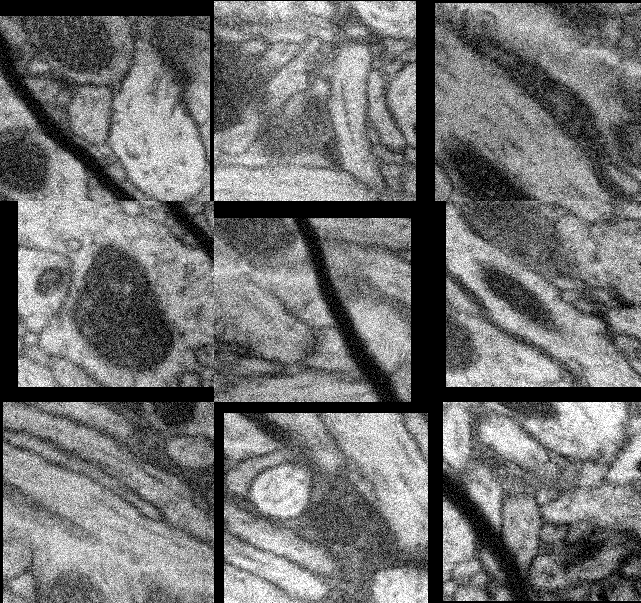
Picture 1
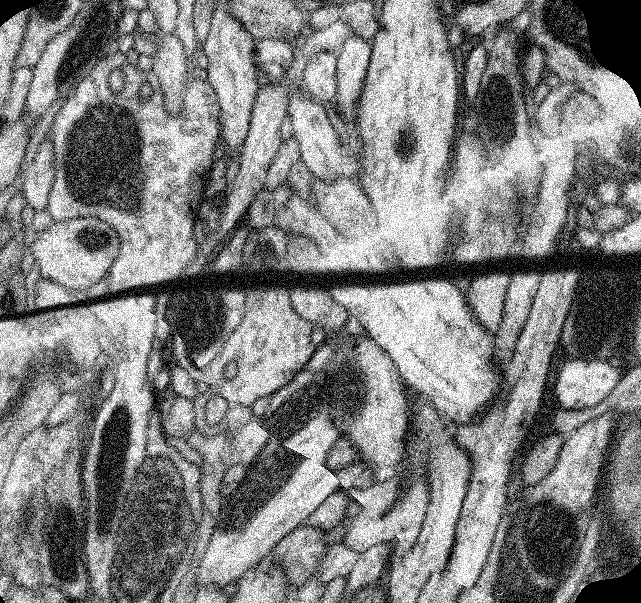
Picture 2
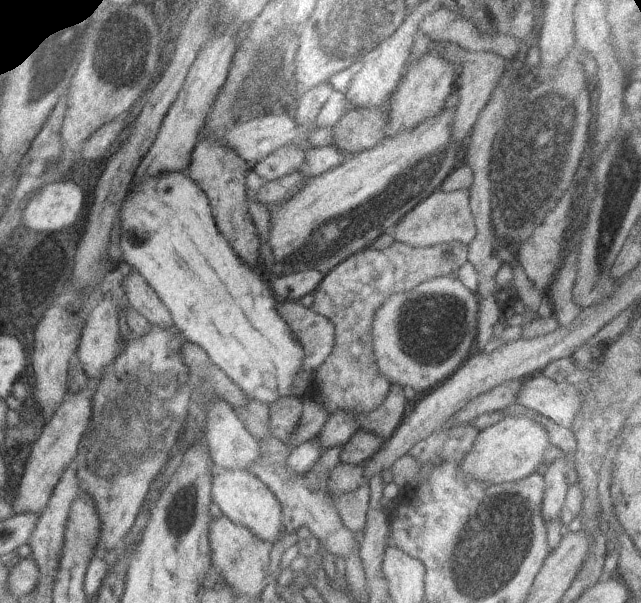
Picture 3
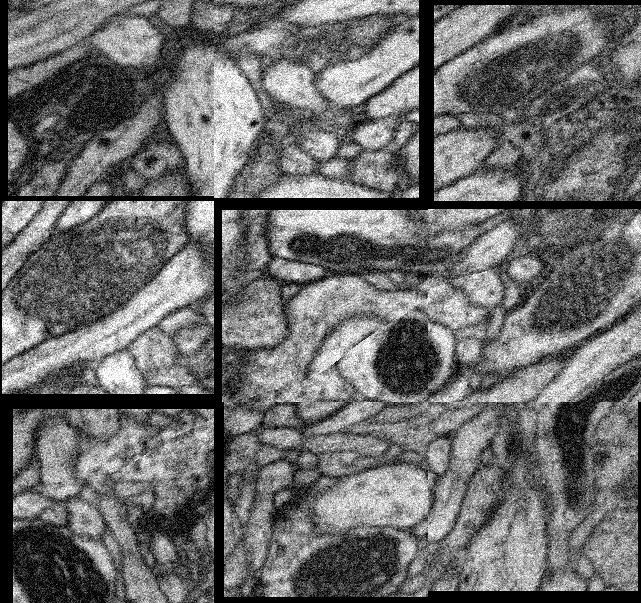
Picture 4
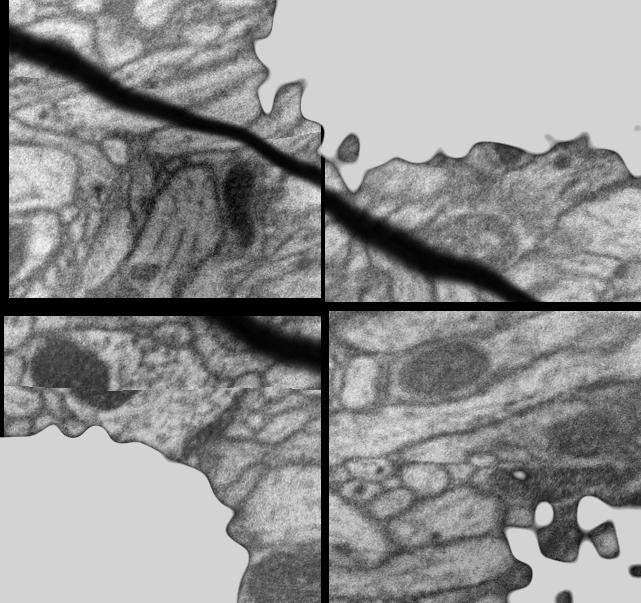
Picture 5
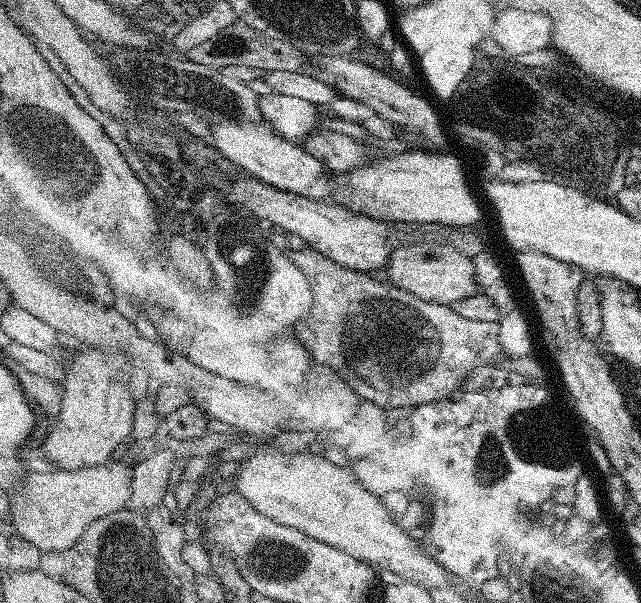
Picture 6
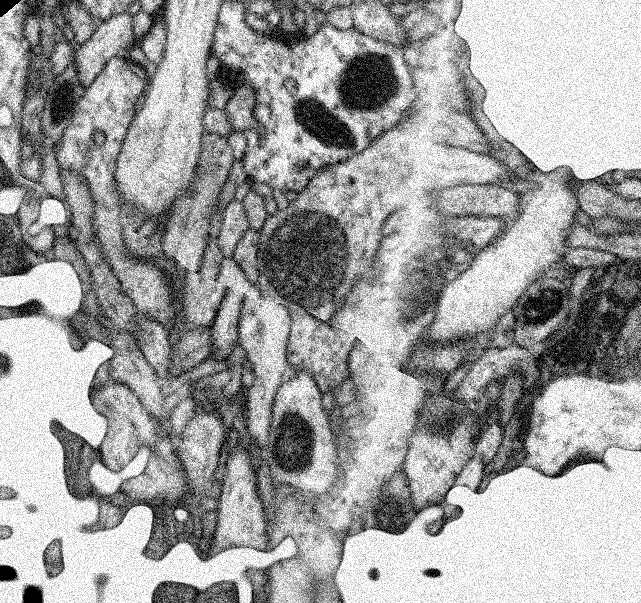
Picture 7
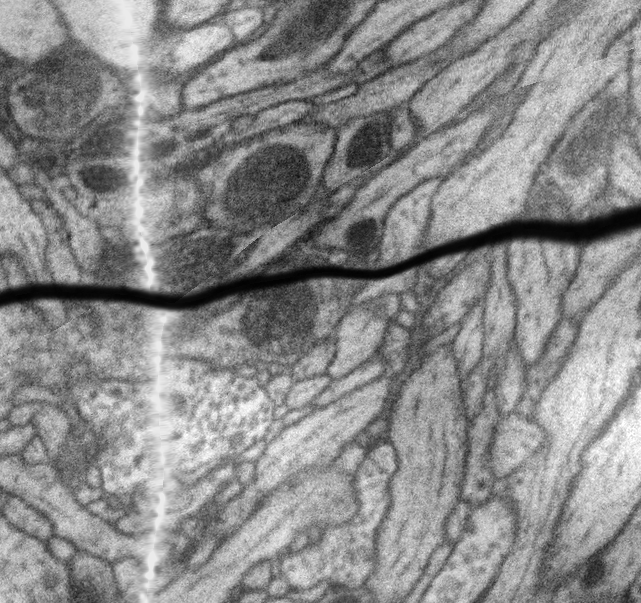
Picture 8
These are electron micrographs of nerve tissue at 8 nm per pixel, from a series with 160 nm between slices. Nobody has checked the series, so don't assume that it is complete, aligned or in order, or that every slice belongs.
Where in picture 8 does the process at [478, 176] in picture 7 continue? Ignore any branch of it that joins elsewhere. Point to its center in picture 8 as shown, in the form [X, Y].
[14, 228]

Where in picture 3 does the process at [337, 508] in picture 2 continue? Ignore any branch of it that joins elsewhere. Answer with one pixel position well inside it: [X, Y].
[318, 160]

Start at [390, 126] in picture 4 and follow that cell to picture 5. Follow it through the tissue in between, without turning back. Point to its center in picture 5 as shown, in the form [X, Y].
[426, 481]

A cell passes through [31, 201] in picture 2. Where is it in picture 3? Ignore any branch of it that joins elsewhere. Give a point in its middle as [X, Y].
[557, 485]

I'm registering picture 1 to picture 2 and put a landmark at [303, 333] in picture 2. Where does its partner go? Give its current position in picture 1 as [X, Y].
[73, 100]

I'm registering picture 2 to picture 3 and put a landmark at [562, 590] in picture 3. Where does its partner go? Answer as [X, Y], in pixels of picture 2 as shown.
[21, 114]

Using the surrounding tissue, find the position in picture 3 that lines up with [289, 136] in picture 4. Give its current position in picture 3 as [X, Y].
[228, 181]

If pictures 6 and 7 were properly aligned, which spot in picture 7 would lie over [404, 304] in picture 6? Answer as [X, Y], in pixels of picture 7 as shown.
[341, 278]

